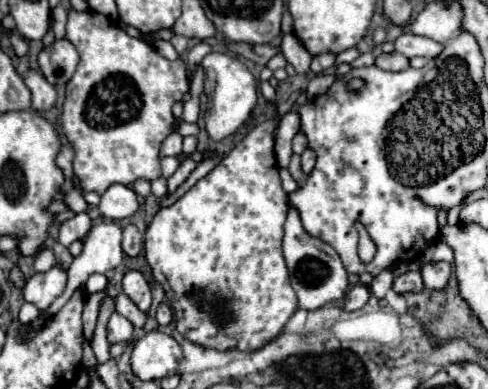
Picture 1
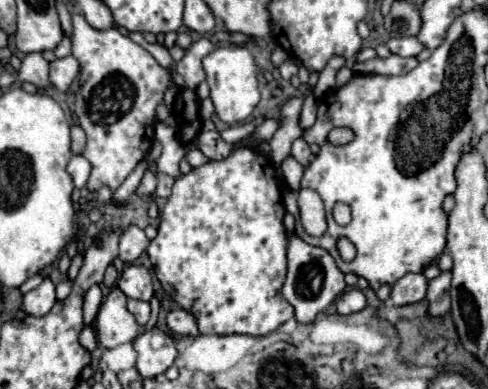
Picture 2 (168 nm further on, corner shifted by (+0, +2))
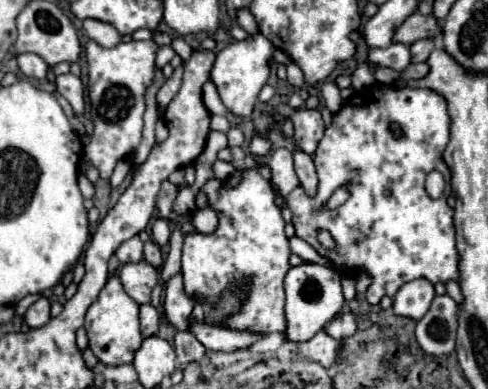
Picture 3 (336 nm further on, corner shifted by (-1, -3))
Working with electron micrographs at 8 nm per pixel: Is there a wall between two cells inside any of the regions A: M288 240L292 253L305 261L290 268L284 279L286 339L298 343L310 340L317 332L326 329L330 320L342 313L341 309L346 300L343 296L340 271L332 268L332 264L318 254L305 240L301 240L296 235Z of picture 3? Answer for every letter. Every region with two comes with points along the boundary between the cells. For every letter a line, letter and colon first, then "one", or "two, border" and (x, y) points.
A: two, border (305, 261), (320, 262), (331, 267)

